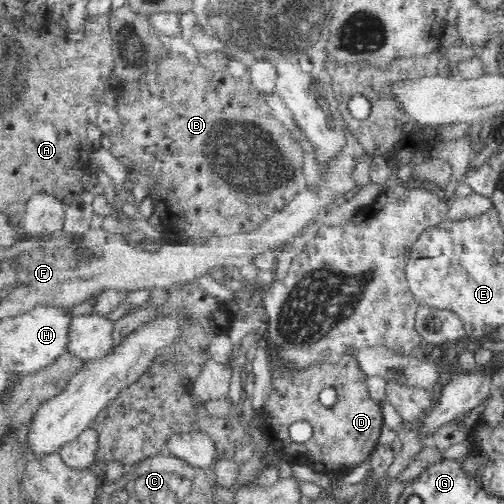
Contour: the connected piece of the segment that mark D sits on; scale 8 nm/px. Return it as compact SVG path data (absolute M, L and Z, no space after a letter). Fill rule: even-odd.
M265 339L268 344L267 357L269 358L271 376L271 391L261 410L262 424L261 434L268 440L271 448L283 456L286 461L296 470L299 466L309 466L315 472L333 476L340 474L345 470L352 471L368 460L376 445L379 444L378 438L382 434L382 425L384 424L384 416L382 415L382 404L372 400L372 396L368 394L368 376L364 370L360 369L360 361L355 355L342 355L337 363L330 361L316 361L306 365L303 369L292 369L292 366L284 362L280 357L280 349L272 341ZM323 388L333 388L337 391L336 403L326 407L320 403L318 397ZM306 420L310 422L314 429L314 436L310 438L310 442L304 444L296 444L290 436L288 436L288 427L293 422Z

